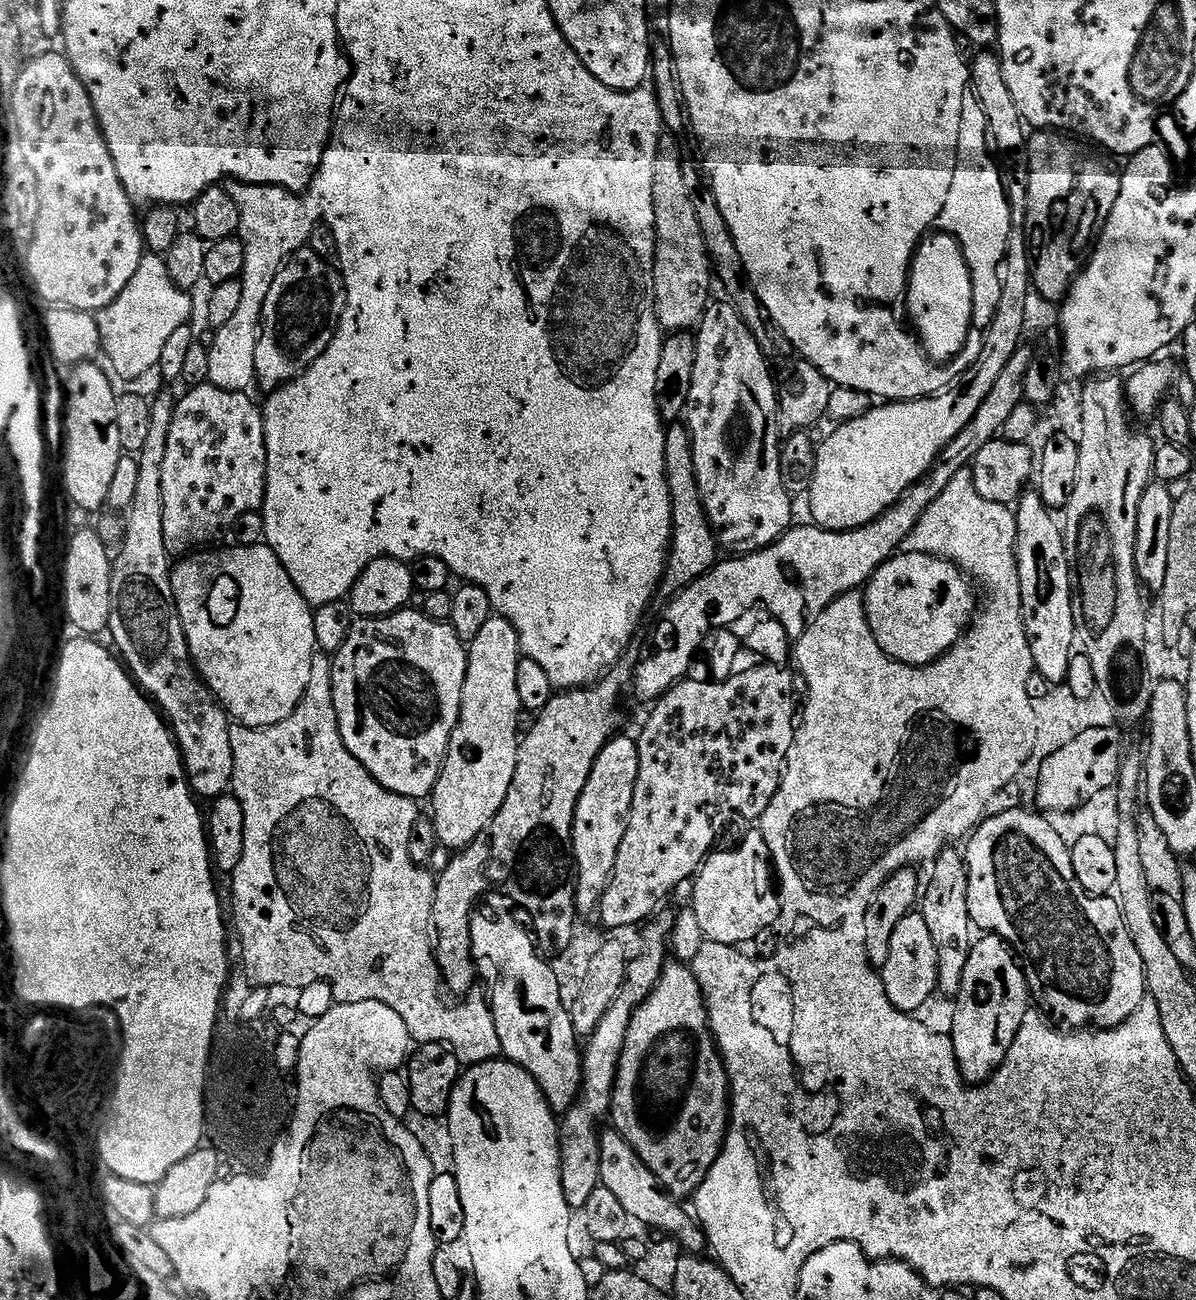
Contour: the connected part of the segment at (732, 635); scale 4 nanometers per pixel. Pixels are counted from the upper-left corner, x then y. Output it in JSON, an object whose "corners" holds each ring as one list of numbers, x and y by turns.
{"corners":[[753,601,740,616,728,622,728,634,716,636,716,652,724,654,728,660,695,660,694,676,697,680,729,680,746,675,748,670,783,669,789,667,793,641,782,626,779,616,775,616,772,608,763,606,763,601]]}

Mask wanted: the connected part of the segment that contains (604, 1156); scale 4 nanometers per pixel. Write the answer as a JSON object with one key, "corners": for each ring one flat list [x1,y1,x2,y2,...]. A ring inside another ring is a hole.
{"corners":[[608,1126,600,1132,598,1146,598,1170,601,1185,618,1198,621,1205,633,1221,645,1224,648,1228,657,1228,668,1236,673,1236,684,1247,688,1254,700,1254,708,1248,708,1240,699,1223,683,1208,681,1201,675,1196,669,1196,664,1185,660,1183,654,1173,642,1162,640,1155,632,1149,630,1142,622,1138,622,1134,615,1128],[689,1216,689,1217,688,1217]]}

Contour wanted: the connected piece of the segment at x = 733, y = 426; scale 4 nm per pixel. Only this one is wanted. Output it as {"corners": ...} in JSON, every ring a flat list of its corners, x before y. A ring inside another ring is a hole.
{"corners":[[727,302,709,303,695,333,697,357,690,384,686,431,692,439,692,457,704,514,716,536,716,543,728,554,747,554,769,548,793,527,793,497,782,486,779,469,782,429,780,427,780,398,777,381,772,381,765,349,742,322,742,318]]}

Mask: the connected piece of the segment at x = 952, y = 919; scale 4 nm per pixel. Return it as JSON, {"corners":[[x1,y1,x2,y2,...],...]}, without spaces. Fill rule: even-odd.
{"corners":[[949,846,940,851,932,868,932,881,927,881,922,892,922,914,926,918,926,927,930,929,930,938,934,938,934,950,938,950,938,978,939,991,945,992,948,998,955,997,962,986,962,974,966,970,966,962,970,958,970,950,974,943,974,925,968,917,968,865,965,857,955,852,955,847]]}

